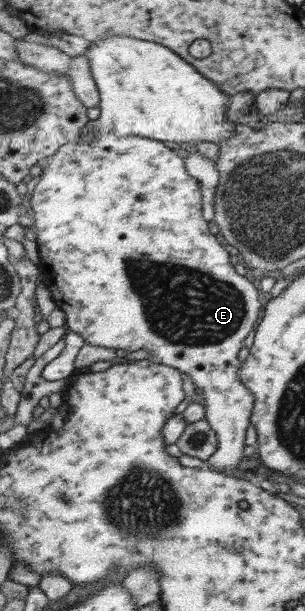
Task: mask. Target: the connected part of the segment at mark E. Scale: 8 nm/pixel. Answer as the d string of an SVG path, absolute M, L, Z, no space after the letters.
M83 130L80 133L80 138L75 141L65 145L62 145L55 155L52 155L51 158L48 158L46 164L43 165L42 174L39 177L40 180L38 184L35 186L33 194L28 197L28 205L29 212L34 218L35 221L35 230L37 231L36 242L39 249L39 259L40 266L42 267L42 275L43 281L46 283L46 286L50 288L53 299L55 303L57 303L58 307L61 308L66 314L65 325L68 329L72 329L76 331L75 333L79 333L83 339L85 339L85 343L91 345L99 345L99 347L109 347L113 349L123 349L127 352L139 351L139 349L145 349L152 353L152 359L155 361L159 361L161 364L166 366L171 366L177 368L181 372L185 372L192 379L193 383L195 383L195 387L201 388L203 391L202 399L205 401L205 405L207 406L207 419L211 424L211 427L217 432L219 438L219 445L217 451L207 460L206 464L211 465L215 470L218 470L219 473L221 471L229 471L230 469L235 469L239 463L241 463L241 459L243 459L243 451L245 451L246 445L246 435L247 429L251 427L252 423L252 411L254 408L254 397L253 394L250 393L249 388L245 387L245 384L240 380L240 369L243 361L239 361L237 357L239 357L239 351L241 351L241 347L244 346L245 338L251 333L251 331L256 331L256 326L259 324L259 319L261 319L261 299L259 299L259 289L246 279L245 276L242 276L240 272L236 270L236 266L231 263L231 255L229 251L219 243L219 239L215 237L215 234L211 233L211 229L209 229L209 220L205 219L204 216L204 203L203 203L203 194L202 189L199 187L199 182L195 177L193 177L188 172L188 163L186 159L183 157L179 157L175 150L170 149L159 140L144 138L141 136L123 136L123 135L105 135L100 136L99 134L86 134L86 131Z

